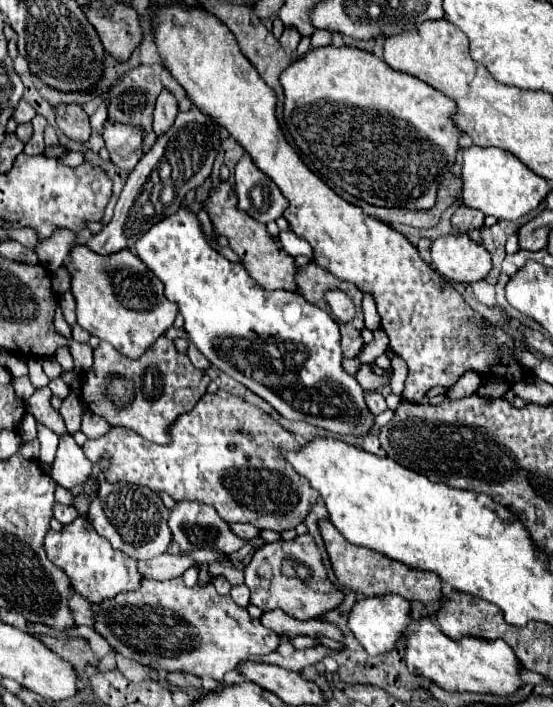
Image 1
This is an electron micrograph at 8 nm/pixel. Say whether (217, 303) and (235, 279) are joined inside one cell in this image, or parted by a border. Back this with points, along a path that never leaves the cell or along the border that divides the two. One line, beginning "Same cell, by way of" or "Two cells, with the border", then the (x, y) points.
Same cell, by way of (226, 291)

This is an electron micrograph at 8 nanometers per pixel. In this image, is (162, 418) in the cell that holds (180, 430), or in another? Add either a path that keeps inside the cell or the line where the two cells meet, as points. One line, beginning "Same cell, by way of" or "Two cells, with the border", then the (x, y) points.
Two cells, with the border (143, 438), (156, 444), (168, 443), (167, 431), (172, 422), (175, 422), (176, 418), (179, 418), (182, 414), (192, 410), (194, 406)

